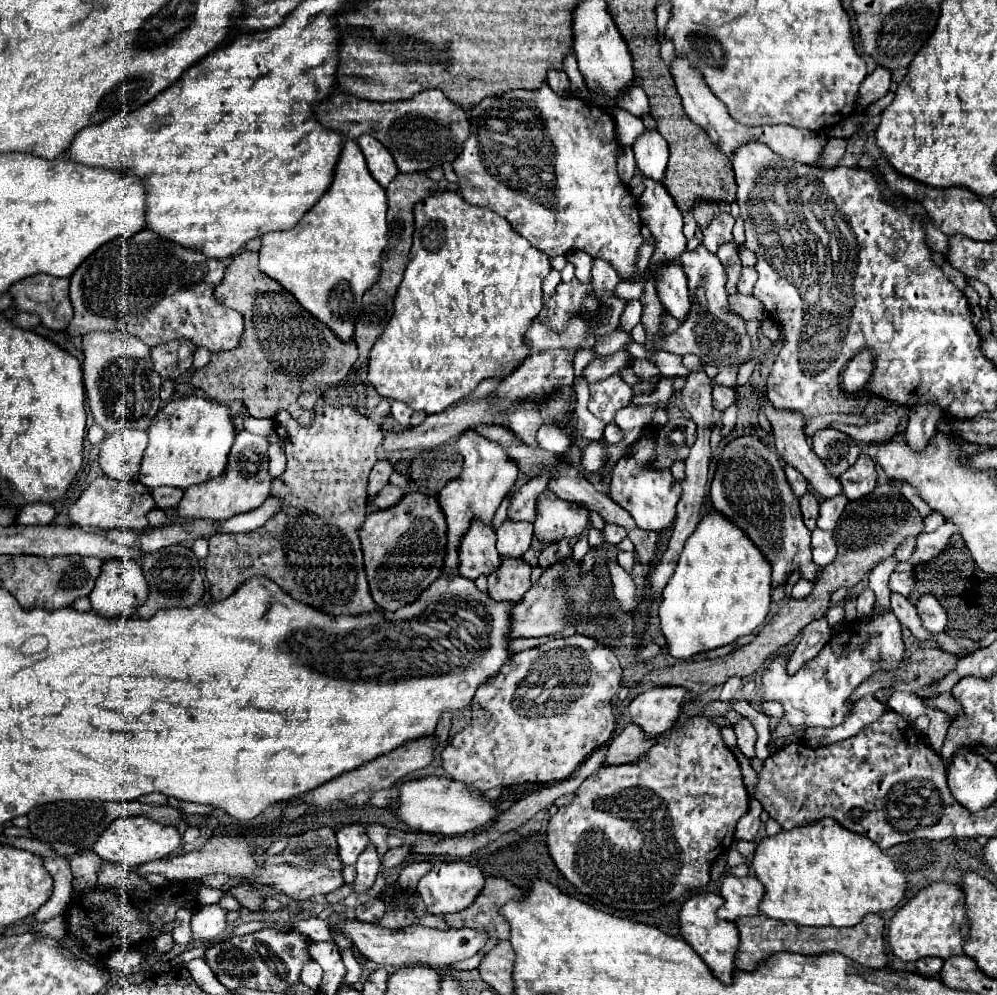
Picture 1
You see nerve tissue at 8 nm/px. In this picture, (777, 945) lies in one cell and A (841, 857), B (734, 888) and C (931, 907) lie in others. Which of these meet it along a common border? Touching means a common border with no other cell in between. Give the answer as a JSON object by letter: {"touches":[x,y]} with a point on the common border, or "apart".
{"A":{"touches":[859,920]},"B":{"touches":[747,915]},"C":{"touches":[885,943]}}

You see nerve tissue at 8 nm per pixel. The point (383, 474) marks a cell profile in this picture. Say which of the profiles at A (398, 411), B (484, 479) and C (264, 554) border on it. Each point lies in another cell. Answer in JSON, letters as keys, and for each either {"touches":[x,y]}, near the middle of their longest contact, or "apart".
{"A":"apart","B":"apart","C":{"touches":[368,482]}}

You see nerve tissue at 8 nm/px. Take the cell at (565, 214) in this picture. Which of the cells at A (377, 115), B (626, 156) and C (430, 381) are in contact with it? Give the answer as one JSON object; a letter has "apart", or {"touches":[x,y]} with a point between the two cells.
{"A":{"touches":[467,136]},"B":{"touches":[617,170]},"C":{"touches":[507,221]}}

